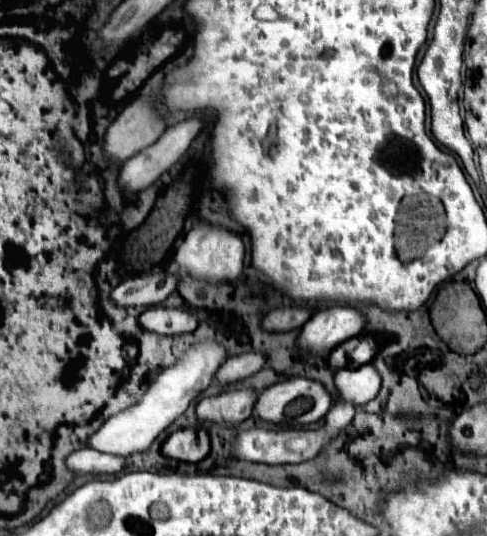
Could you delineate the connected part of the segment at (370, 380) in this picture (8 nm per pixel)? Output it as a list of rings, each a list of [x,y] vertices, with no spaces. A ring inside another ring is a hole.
[[[372,363],[356,369],[338,369],[334,375],[334,381],[342,399],[354,403],[356,407],[374,399],[382,385],[380,373]]]

